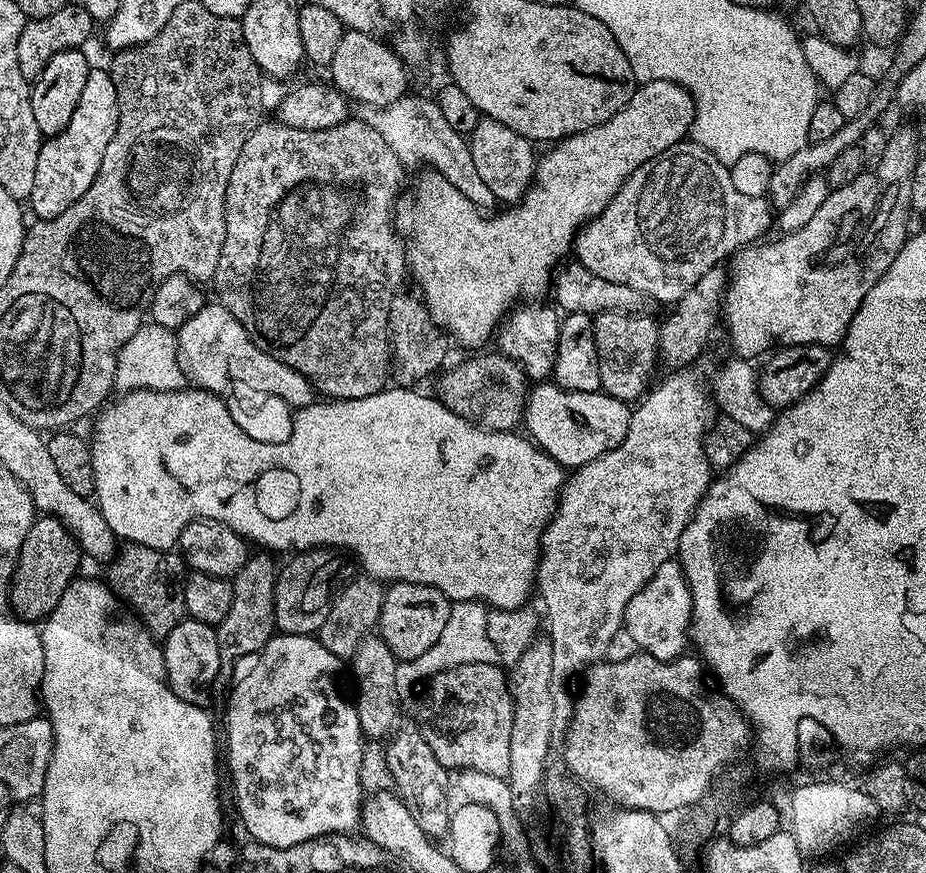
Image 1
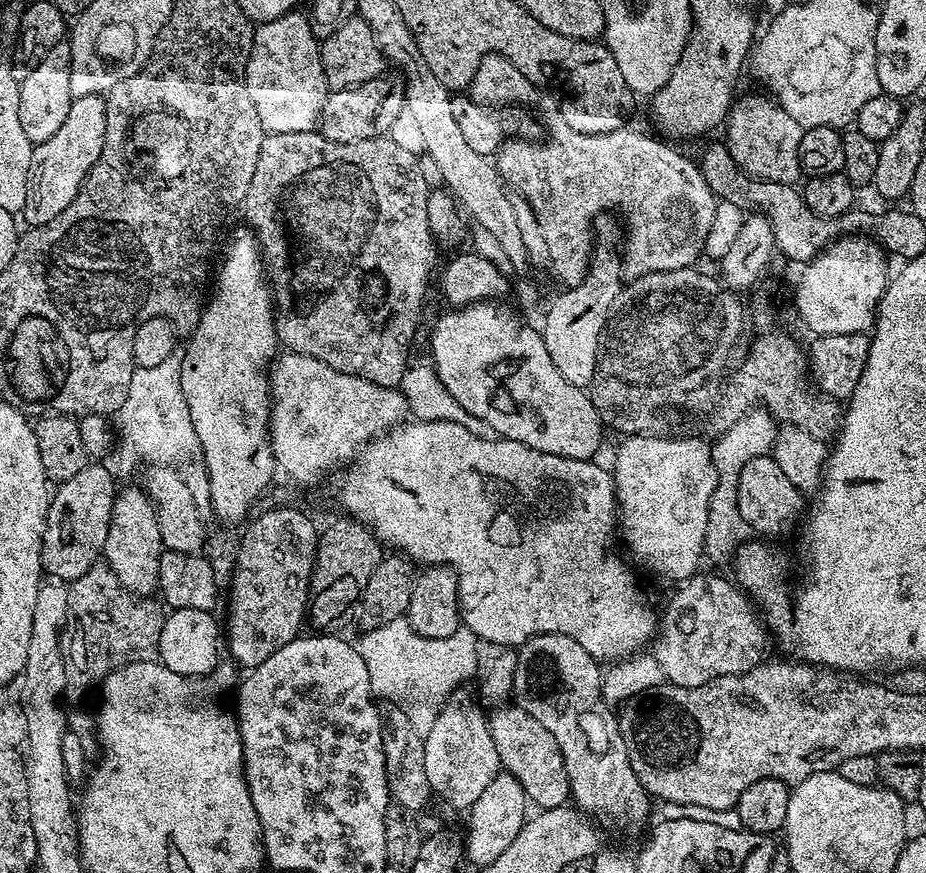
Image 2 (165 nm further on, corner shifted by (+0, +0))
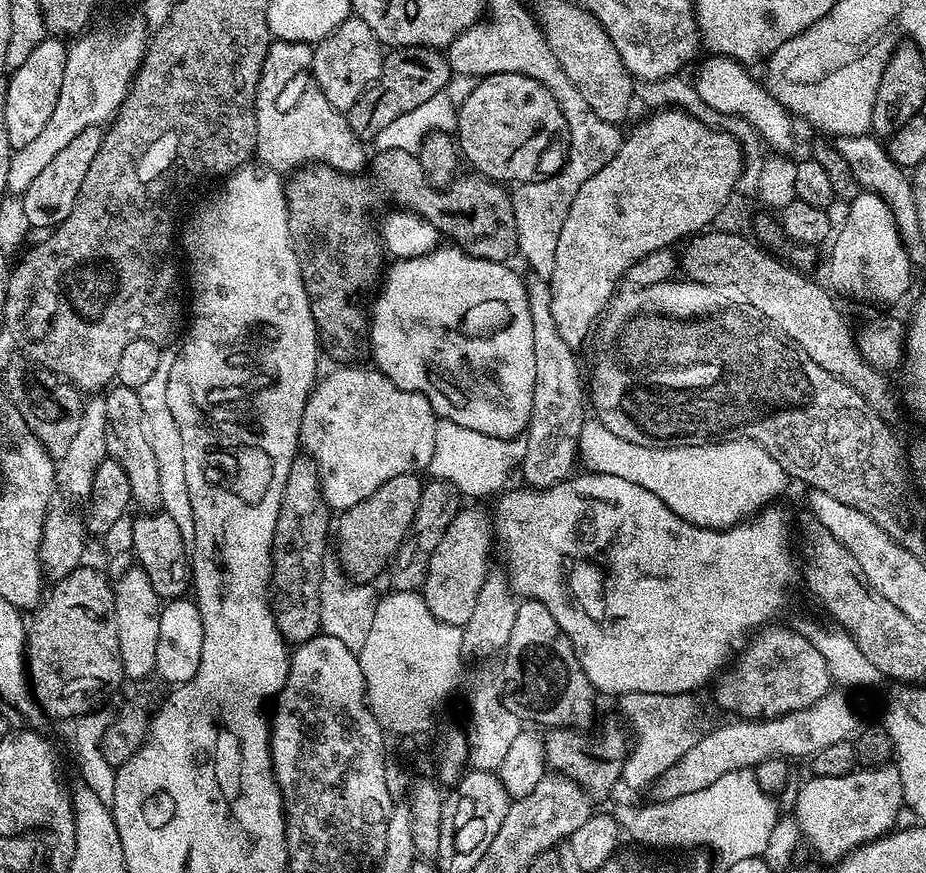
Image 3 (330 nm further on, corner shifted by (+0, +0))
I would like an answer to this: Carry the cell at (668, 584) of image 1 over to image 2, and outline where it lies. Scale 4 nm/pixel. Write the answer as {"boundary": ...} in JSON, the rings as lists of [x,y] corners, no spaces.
{"boundary":[[[700,570],[688,580],[679,581],[677,588],[680,589],[669,598],[668,609],[664,616],[662,612],[654,637],[654,655],[667,683],[687,688],[702,686],[714,678],[749,672],[765,659],[764,647],[770,644],[769,633],[751,599],[729,577],[728,580],[724,576]]]}

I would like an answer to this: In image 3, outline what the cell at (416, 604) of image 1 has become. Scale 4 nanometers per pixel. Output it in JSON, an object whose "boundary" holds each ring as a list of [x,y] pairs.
{"boundary":[[[461,507],[450,526],[446,526],[442,542],[438,542],[438,547],[430,556],[430,570],[426,570],[426,582],[422,589],[426,606],[430,606],[430,614],[434,614],[438,622],[459,628],[470,622],[470,613],[474,606],[478,606],[482,582],[490,571],[488,555],[492,548],[494,549],[494,524],[489,513],[487,516],[480,508]]]}

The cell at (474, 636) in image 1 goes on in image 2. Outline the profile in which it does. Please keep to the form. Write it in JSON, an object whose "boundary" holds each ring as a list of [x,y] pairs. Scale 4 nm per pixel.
{"boundary":[[[399,618],[376,628],[367,629],[365,636],[358,640],[358,647],[362,654],[362,662],[366,662],[366,670],[370,670],[370,682],[373,693],[381,701],[393,700],[395,707],[410,718],[410,726],[418,730],[420,736],[428,736],[434,727],[434,718],[438,718],[440,707],[444,701],[461,687],[463,680],[468,680],[476,672],[476,635],[469,629],[461,626],[450,638],[422,638],[410,626],[407,618]]]}

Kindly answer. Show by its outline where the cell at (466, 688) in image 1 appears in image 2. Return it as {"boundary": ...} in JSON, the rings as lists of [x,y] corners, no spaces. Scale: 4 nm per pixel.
{"boundary":[[[510,706],[497,707],[493,711],[496,713],[491,713],[490,716],[492,737],[498,750],[501,769],[518,778],[522,790],[537,809],[565,805],[571,795],[569,778],[558,742],[554,742],[554,734],[546,726],[542,726],[538,718],[526,714],[526,710],[518,706],[508,707]]]}

